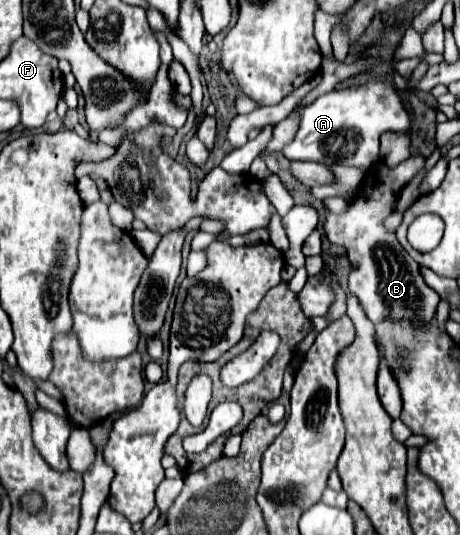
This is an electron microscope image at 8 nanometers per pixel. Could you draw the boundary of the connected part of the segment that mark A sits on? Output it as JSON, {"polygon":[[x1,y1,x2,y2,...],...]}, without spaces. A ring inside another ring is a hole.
{"polygon":[[367,82,363,86,331,90,309,106,299,108,299,128,281,154,287,160,313,160,343,166,357,166,367,172,379,160,379,136,383,132,409,132,409,114,391,84]]}

